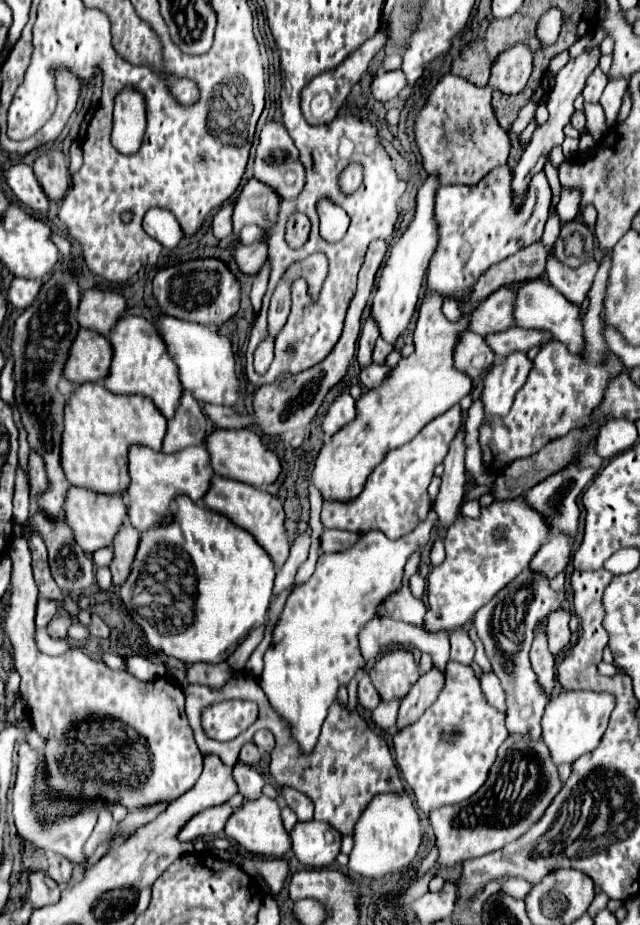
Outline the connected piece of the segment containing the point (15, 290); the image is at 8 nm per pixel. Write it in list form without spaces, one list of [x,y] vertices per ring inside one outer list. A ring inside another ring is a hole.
[[[14,278],[8,288],[8,300],[16,308],[26,308],[36,298],[38,290],[42,286],[42,280],[26,280],[26,278]]]

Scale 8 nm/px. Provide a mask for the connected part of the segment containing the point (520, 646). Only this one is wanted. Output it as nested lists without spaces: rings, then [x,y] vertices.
[[[524,570],[474,614],[474,628],[478,632],[478,638],[482,640],[486,656],[492,662],[492,670],[506,692],[506,728],[510,734],[528,736],[532,740],[542,738],[540,720],[550,702],[550,696],[536,682],[536,674],[528,660],[528,650],[532,644],[532,630],[536,622],[542,616],[558,610],[562,600],[564,592],[554,592],[542,574]]]

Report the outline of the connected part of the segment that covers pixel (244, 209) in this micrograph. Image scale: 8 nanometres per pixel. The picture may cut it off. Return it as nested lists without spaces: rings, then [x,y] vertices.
[[[250,178],[236,200],[234,234],[240,234],[246,224],[260,224],[264,228],[270,228],[278,214],[278,202],[278,194],[268,190],[268,186],[264,186],[262,182],[256,182],[256,178]]]

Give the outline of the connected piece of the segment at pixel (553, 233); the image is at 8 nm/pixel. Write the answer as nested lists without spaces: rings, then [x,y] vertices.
[[[550,214],[550,218],[548,218],[548,222],[546,222],[546,228],[544,228],[544,236],[542,236],[542,242],[546,244],[546,246],[552,246],[554,244],[554,240],[558,238],[558,232],[560,232],[560,218],[558,218],[558,214]]]

